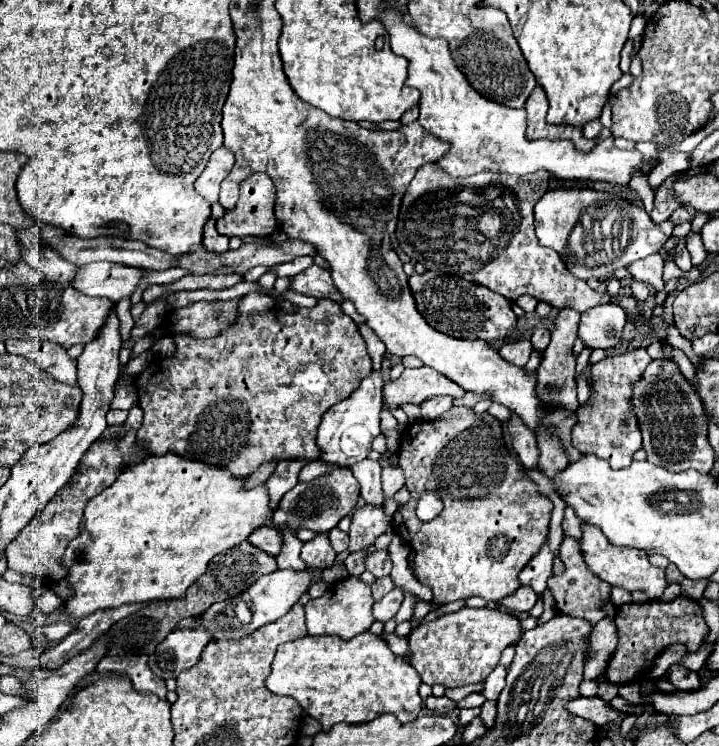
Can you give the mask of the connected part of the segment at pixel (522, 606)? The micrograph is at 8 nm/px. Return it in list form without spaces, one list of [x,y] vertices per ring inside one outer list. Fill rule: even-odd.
[[[520,586],[512,596],[504,598],[502,602],[498,602],[500,606],[508,608],[508,610],[514,610],[514,612],[530,612],[532,606],[536,604],[536,592],[532,592],[532,588],[528,586]]]

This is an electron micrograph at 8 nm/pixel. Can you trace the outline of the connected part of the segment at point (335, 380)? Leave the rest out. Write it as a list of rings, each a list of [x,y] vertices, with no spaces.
[[[328,298],[318,300],[314,308],[296,312],[278,308],[278,312],[242,314],[232,328],[212,340],[192,340],[190,336],[174,336],[174,340],[174,358],[154,356],[146,370],[134,378],[138,406],[144,410],[136,438],[154,456],[174,452],[224,468],[236,478],[250,476],[270,460],[318,460],[322,450],[316,444],[316,430],[324,412],[348,398],[356,384],[372,372],[372,360],[356,322]]]

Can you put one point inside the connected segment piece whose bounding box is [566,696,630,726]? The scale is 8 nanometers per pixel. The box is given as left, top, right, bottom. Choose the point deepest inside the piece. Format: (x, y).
(599, 711)

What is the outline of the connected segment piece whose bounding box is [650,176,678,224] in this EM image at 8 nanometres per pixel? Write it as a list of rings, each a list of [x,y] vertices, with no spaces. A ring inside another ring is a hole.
[[[674,176],[668,178],[656,192],[654,196],[654,210],[650,214],[650,218],[658,224],[658,222],[664,222],[668,220],[668,216],[678,208],[676,200],[674,200],[674,194],[672,194],[672,182],[674,182]]]

